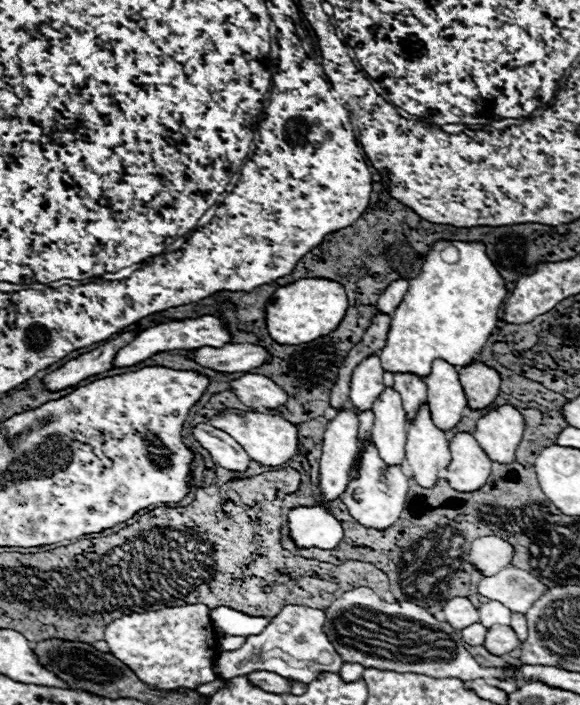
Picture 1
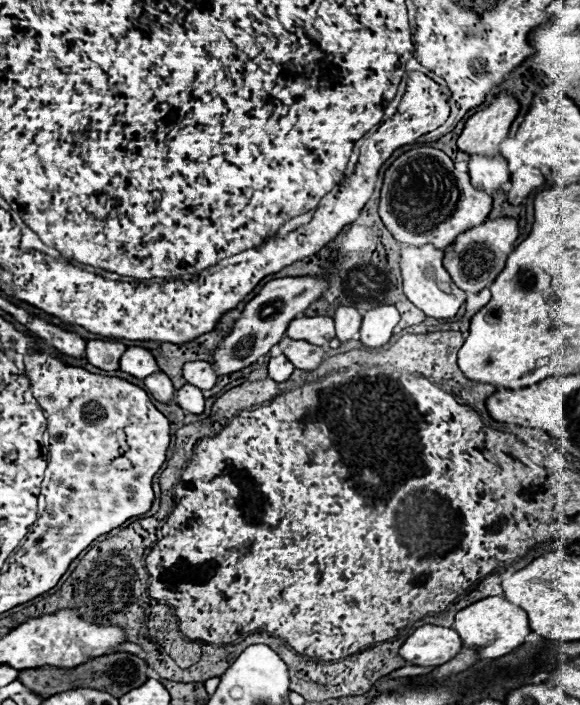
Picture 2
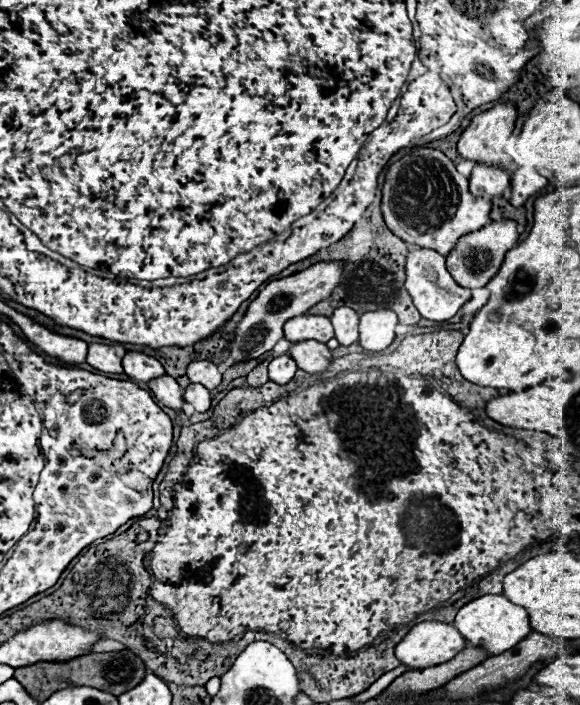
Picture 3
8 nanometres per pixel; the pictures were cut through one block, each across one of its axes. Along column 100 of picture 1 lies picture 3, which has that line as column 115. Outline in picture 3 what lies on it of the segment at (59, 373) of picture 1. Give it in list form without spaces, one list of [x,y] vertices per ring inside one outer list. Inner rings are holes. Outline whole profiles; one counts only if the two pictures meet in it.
[[[88,344],[86,362],[102,372],[120,374],[122,372],[122,358],[126,350],[122,346],[106,346],[106,344]]]

